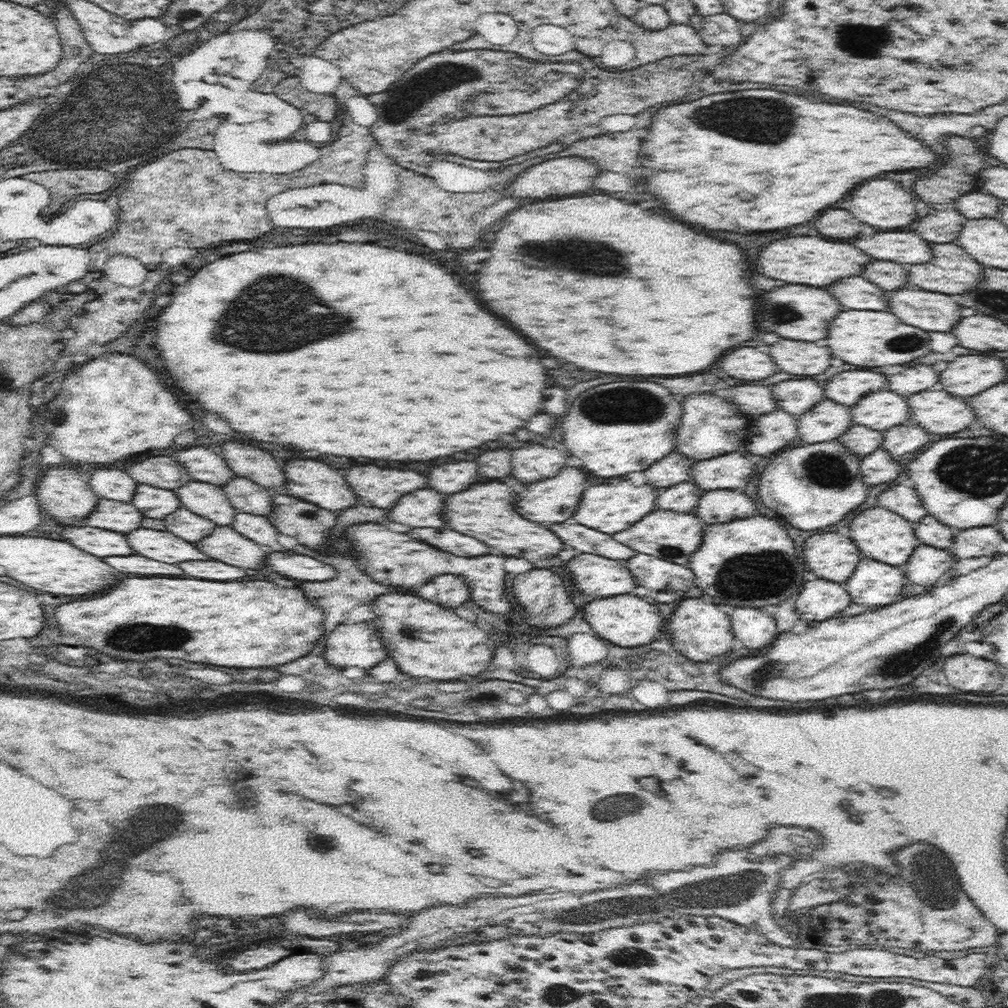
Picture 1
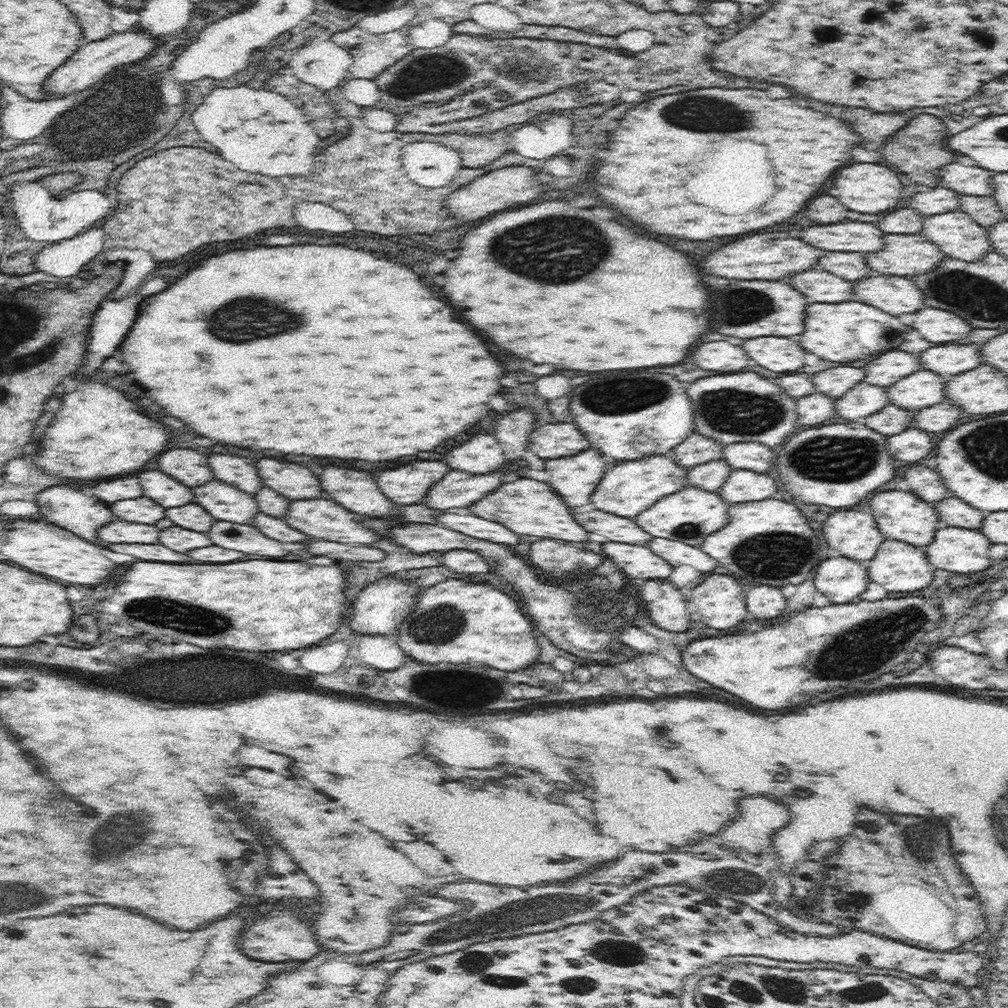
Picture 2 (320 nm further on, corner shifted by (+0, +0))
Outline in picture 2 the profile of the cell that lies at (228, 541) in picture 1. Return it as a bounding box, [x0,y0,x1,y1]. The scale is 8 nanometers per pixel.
[208,520,284,558]

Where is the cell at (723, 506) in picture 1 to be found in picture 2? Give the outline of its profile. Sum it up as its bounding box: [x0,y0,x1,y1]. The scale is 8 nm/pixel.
[718,468,778,505]

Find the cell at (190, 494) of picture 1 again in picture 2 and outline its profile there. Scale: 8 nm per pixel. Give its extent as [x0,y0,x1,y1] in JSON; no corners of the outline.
[192,480,258,524]

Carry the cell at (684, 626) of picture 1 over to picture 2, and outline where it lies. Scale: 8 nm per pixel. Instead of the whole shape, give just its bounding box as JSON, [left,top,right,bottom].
[688,573,746,630]

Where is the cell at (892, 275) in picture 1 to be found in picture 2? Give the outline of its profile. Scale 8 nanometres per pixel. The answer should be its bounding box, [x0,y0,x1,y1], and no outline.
[816,251,870,283]

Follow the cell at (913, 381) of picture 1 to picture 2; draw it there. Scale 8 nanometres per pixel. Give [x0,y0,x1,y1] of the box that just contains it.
[918,343,982,376]

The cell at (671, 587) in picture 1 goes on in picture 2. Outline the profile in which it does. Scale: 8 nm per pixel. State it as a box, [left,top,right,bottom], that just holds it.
[647,537,718,574]

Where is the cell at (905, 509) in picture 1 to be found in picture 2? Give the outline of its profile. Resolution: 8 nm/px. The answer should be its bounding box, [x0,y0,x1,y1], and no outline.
[902,464,948,504]

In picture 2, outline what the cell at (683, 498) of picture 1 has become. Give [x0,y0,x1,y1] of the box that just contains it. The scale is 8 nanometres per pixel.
[685,458,733,492]

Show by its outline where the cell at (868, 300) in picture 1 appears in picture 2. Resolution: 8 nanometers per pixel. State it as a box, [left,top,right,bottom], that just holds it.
[789,269,854,303]

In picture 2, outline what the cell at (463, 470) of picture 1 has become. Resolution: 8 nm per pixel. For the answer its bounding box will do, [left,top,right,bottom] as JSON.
[444,432,505,474]

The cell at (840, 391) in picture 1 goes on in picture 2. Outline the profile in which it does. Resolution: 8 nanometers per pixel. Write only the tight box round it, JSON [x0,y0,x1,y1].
[861,350,922,388]

